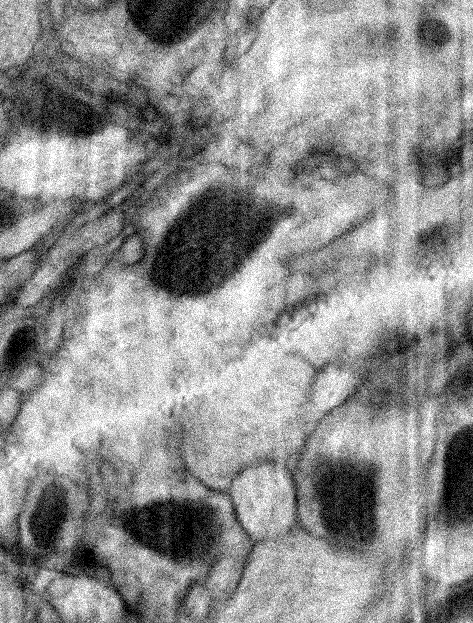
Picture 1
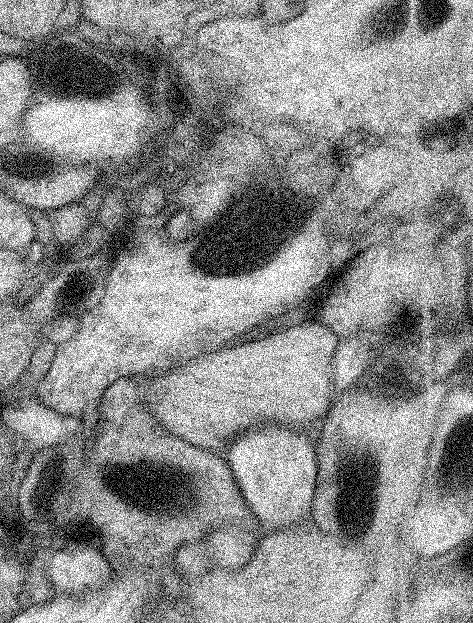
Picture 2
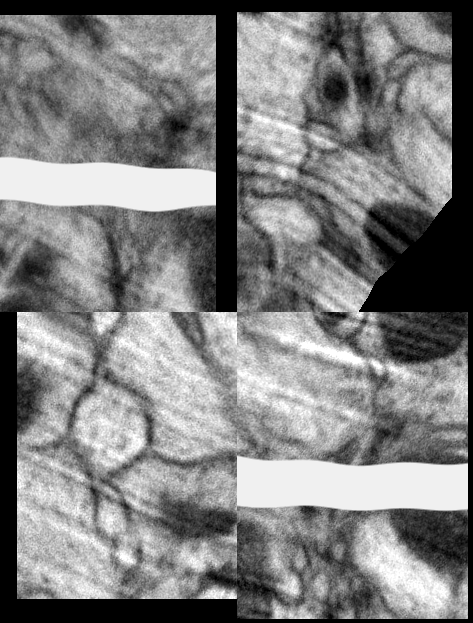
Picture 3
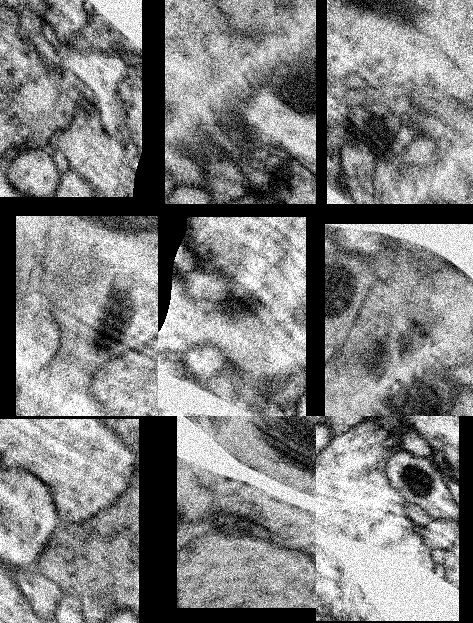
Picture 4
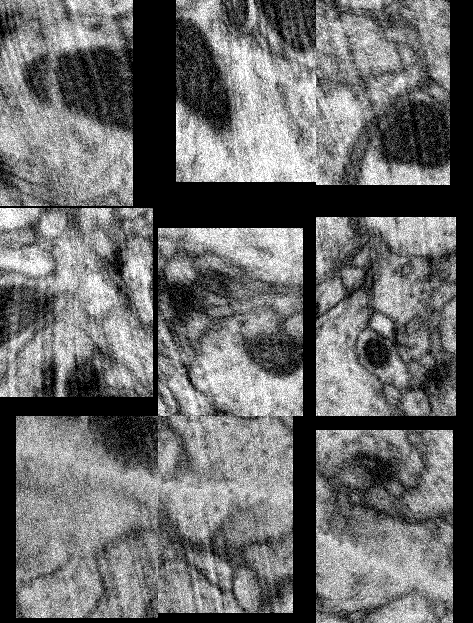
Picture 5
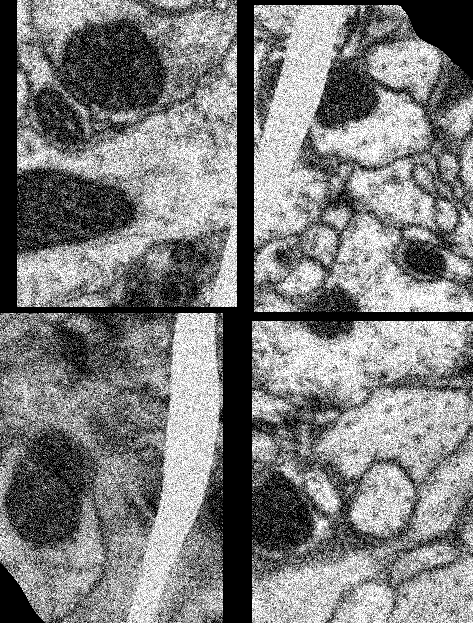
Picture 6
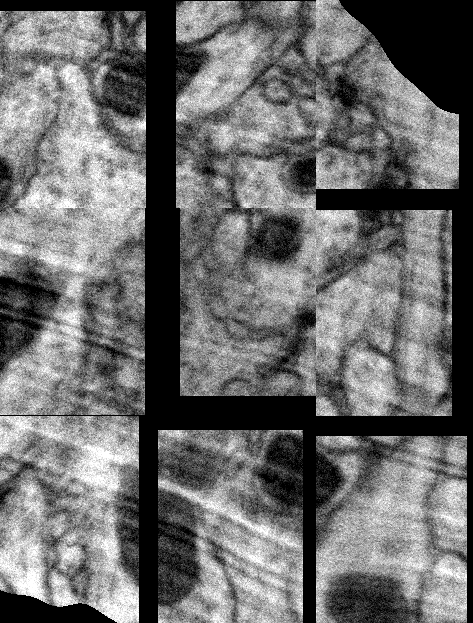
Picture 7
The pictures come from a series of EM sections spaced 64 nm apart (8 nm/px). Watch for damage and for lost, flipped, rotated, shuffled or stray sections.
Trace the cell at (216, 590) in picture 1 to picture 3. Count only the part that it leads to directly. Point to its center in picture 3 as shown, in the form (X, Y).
(111, 517)

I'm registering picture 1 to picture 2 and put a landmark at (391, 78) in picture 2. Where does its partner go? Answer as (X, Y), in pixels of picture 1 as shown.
(377, 102)

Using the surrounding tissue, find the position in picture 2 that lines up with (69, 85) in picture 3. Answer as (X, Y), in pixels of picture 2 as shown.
(426, 189)

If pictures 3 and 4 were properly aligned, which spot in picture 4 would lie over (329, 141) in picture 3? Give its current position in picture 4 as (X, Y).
(444, 537)

